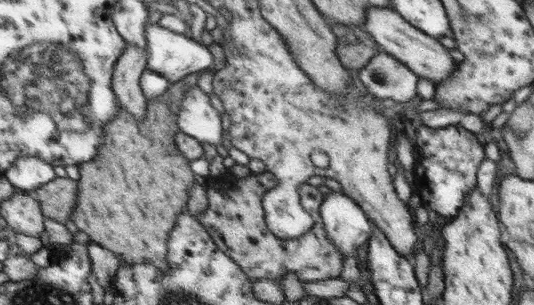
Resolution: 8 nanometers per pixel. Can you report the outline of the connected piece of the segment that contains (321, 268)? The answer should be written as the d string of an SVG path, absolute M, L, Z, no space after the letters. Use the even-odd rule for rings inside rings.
M226 169L217 177L204 180L207 207L198 215L214 240L219 239L217 247L227 253L240 266L242 272L253 281L282 279L284 274L293 272L300 283L315 280L336 279L340 274L342 253L328 240L325 225L320 215L323 201L322 188L302 183L297 188L301 207L312 217L312 226L294 239L282 239L271 233L265 224L265 211L261 207L261 198L276 183L277 178L266 170L251 173L243 178L234 177Z

